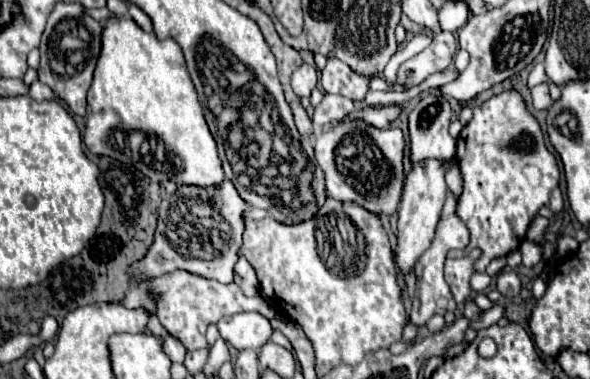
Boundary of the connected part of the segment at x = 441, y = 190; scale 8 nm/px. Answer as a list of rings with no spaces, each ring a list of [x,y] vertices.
[[[425,160],[417,166],[411,168],[407,174],[405,186],[403,186],[403,200],[399,206],[399,224],[397,224],[397,248],[395,248],[395,268],[401,276],[413,274],[413,268],[417,260],[421,258],[421,252],[429,248],[433,236],[435,236],[435,226],[439,222],[445,196],[447,196],[447,184],[445,184],[445,172],[449,166],[453,166],[455,160],[451,162],[441,162],[441,160]]]

